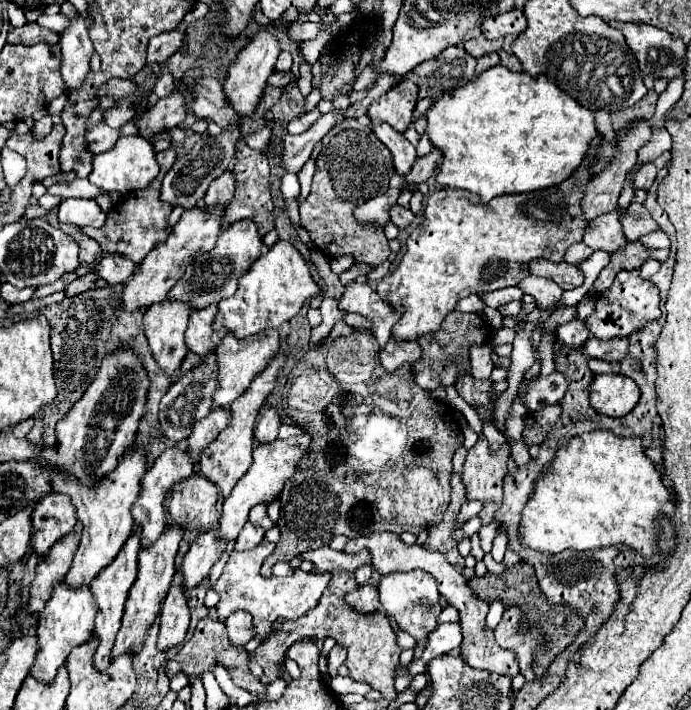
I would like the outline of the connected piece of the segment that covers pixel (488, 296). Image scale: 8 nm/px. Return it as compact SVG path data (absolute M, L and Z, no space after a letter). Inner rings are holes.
M504 287L504 289L498 289L498 291L492 291L492 293L482 293L482 301L488 305L488 307L502 307L510 301L520 301L522 299L522 291L518 287Z

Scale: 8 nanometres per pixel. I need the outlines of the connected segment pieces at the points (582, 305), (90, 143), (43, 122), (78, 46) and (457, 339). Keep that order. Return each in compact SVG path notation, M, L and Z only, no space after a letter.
M584 297L584 299L576 305L576 319L584 321L592 311L594 311L594 299L592 299L592 297Z
M98 123L96 127L92 127L86 135L84 135L84 141L86 141L86 147L92 155L98 155L98 153L104 153L108 149L114 147L116 139L120 137L118 135L120 131L118 129L112 129L112 127L104 127L102 123Z
M48 115L48 117L42 117L40 121L36 121L36 123L32 125L30 135L32 135L34 139L44 139L50 131L52 131L52 119L50 119L50 115Z
M78 13L74 21L60 35L62 45L62 79L68 89L76 89L84 83L86 73L90 71L90 55L94 53L92 41L84 17Z
M452 311L446 315L440 331L424 335L418 339L420 347L422 347L422 357L420 361L416 361L416 365L412 367L412 375L416 379L416 383L422 389L434 391L438 387L448 387L454 385L456 375L470 371L470 361L468 361L468 345L474 343L486 343L490 335L490 325L476 313L458 313Z

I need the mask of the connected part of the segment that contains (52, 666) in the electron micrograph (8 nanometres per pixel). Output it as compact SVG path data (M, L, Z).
M64 581L56 583L52 599L40 613L38 621L38 653L30 667L30 677L34 677L42 685L52 685L58 667L64 663L64 659L70 655L70 651L82 643L86 643L92 637L92 619L96 615L96 603L92 599L92 593L88 587L82 587L80 591L72 591Z

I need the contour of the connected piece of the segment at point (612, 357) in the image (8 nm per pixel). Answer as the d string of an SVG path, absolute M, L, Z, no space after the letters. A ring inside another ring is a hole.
M590 337L588 343L584 343L584 353L588 357L604 359L608 363L620 363L628 355L628 339L600 341L600 339Z

